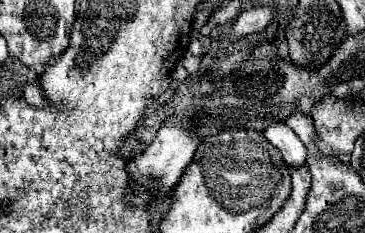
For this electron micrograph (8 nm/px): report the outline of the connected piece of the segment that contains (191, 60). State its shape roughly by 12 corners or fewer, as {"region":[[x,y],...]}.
{"region":[[184,54],[178,64],[192,76],[198,74],[202,58]]}

